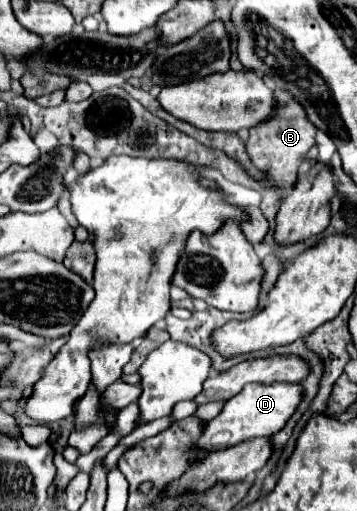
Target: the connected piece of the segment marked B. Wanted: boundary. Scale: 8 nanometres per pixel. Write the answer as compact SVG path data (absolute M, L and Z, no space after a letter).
M274 90L274 116L270 120L264 120L262 124L256 124L250 128L250 136L246 140L246 150L258 170L268 174L268 184L276 184L280 188L292 186L296 182L296 172L300 164L304 162L306 152L314 146L314 138L318 128L314 128L308 122L306 110L302 110L302 104L294 100L294 96L286 94L284 90Z

